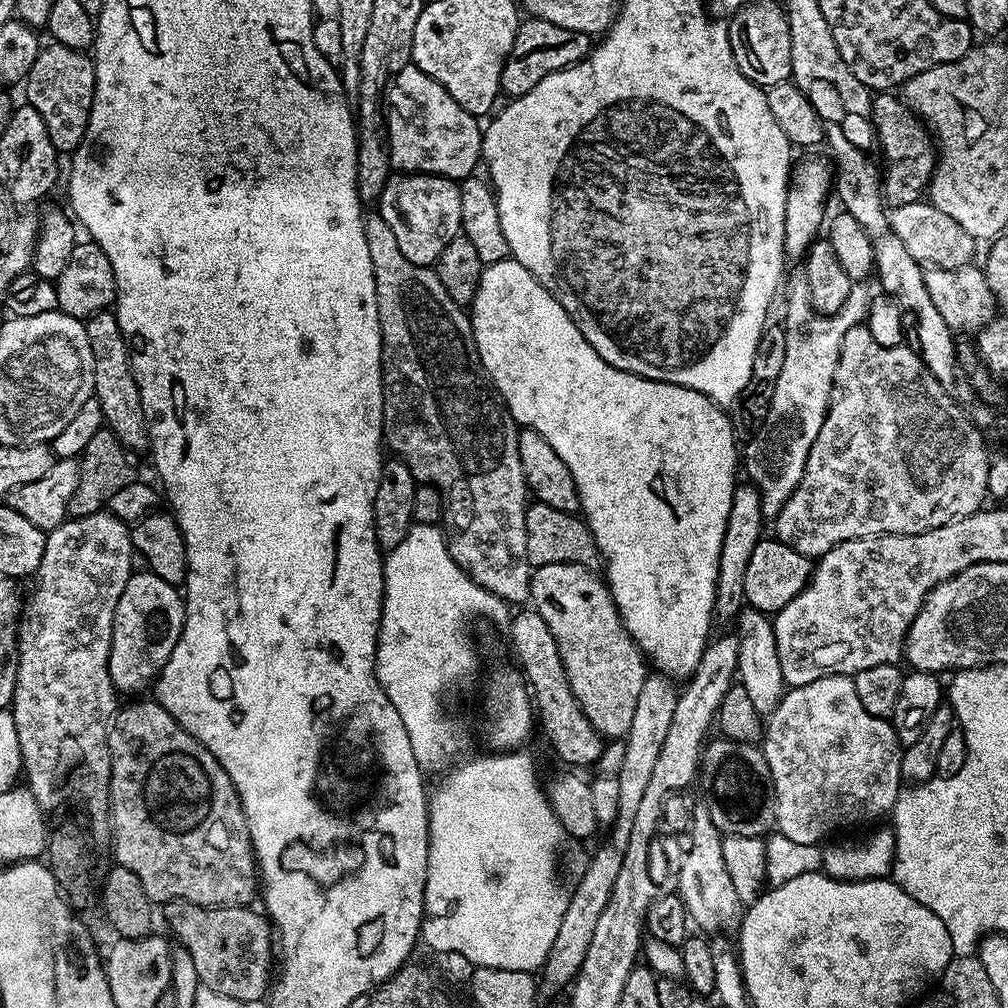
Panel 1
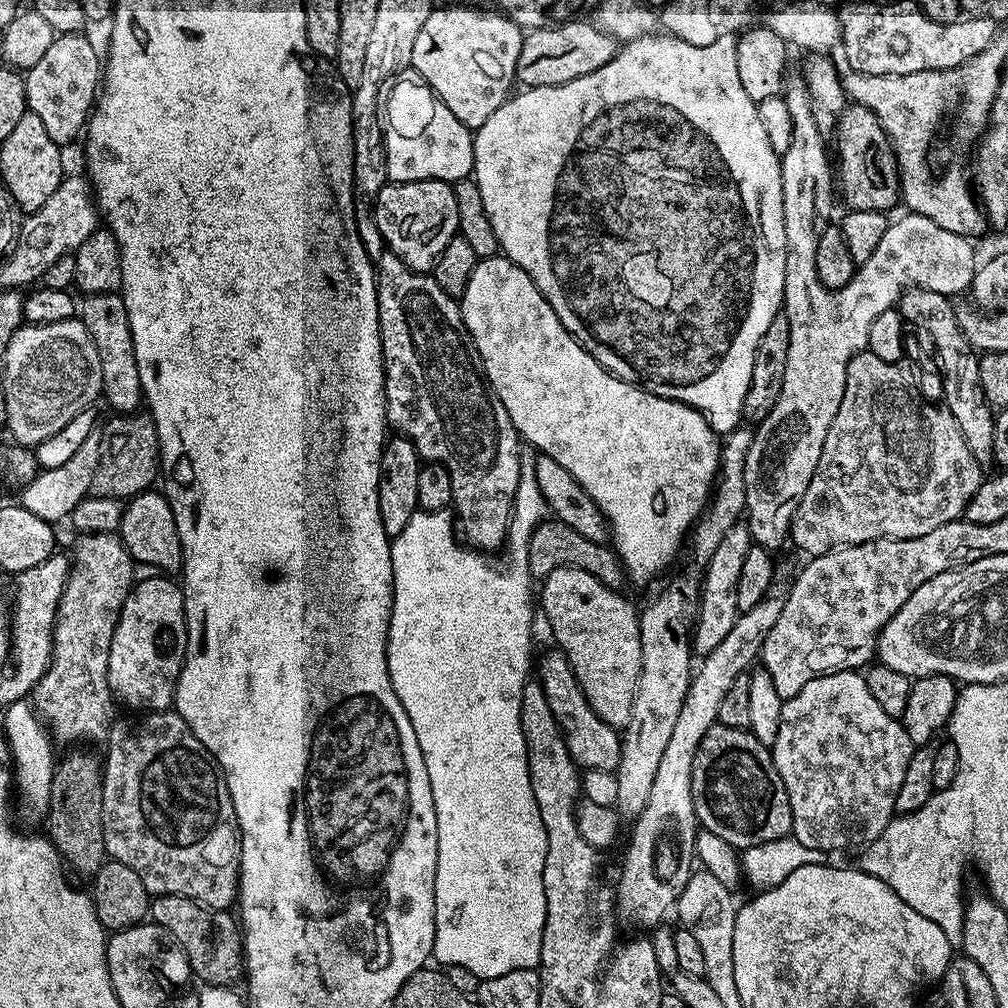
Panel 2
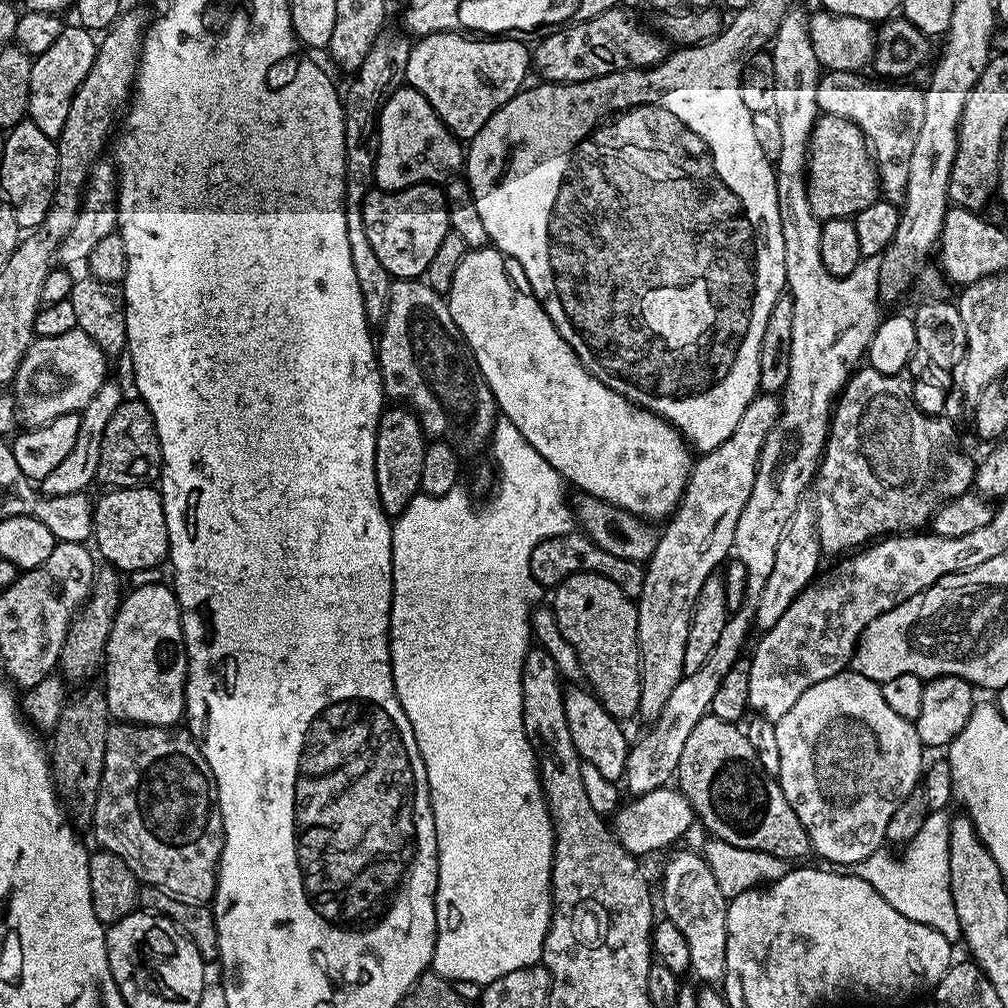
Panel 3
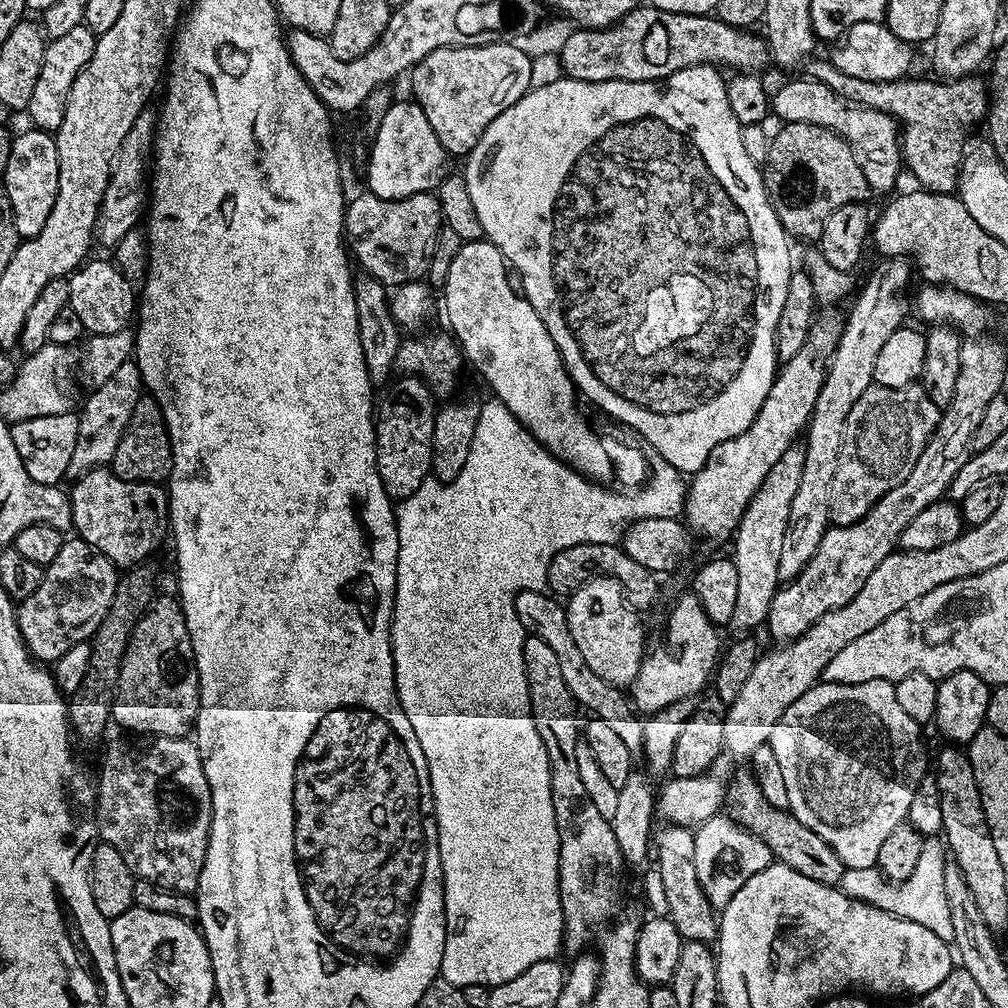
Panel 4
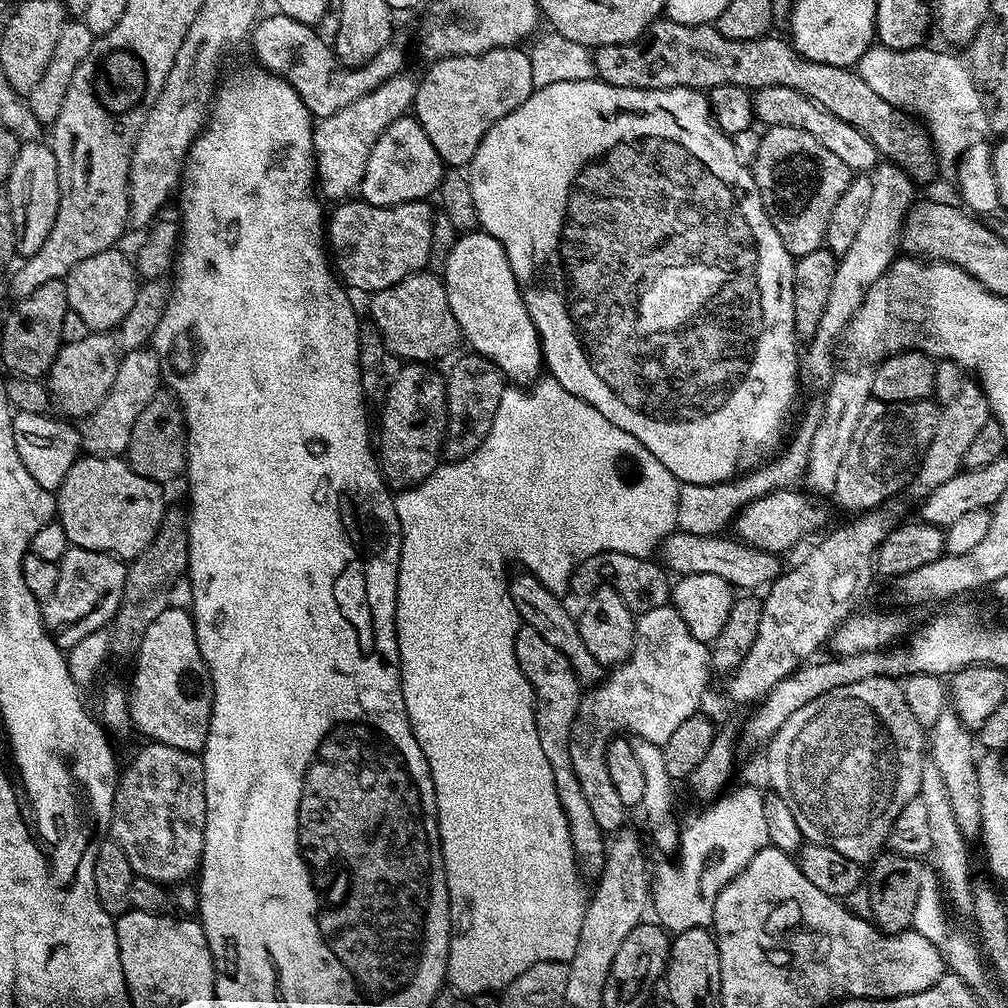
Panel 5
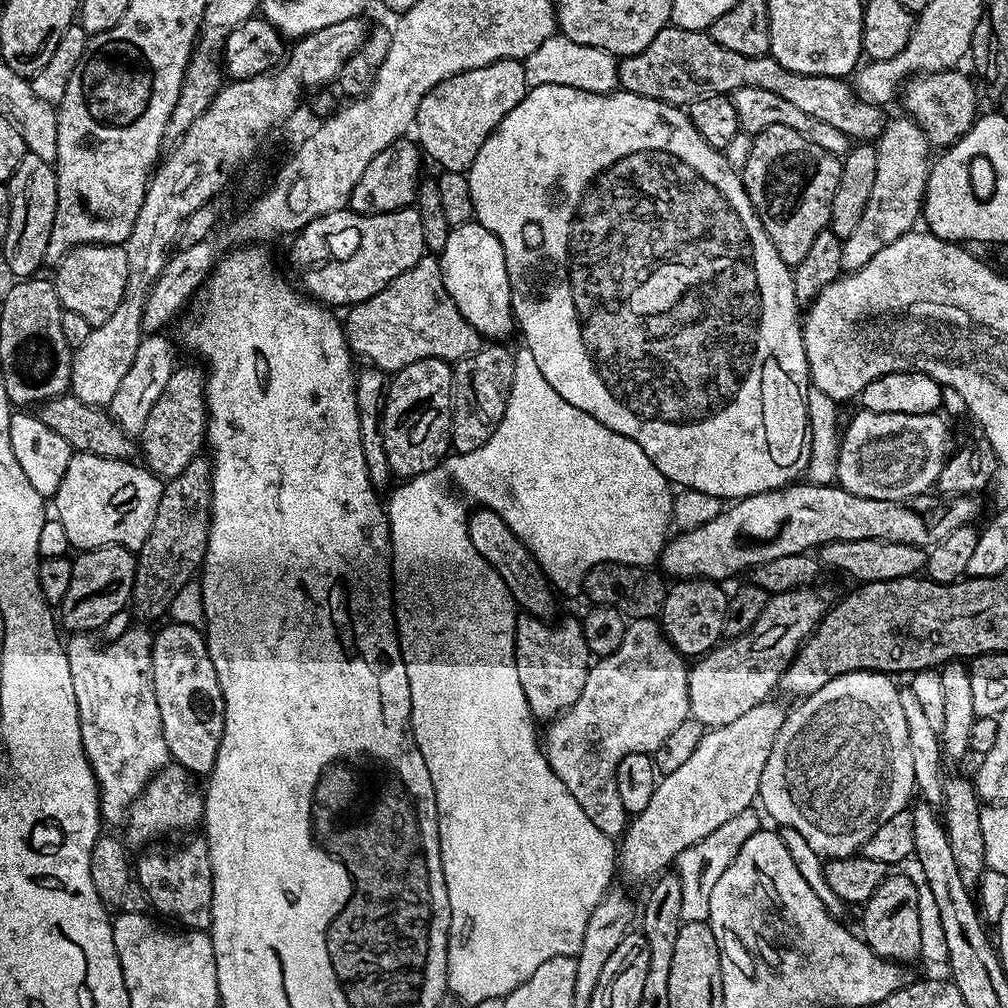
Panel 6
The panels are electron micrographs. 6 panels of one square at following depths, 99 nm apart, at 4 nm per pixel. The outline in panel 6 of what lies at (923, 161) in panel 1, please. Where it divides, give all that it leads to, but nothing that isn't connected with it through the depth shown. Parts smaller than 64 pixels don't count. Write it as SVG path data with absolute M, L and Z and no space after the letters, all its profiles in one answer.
M781 124L778 126L770 126L766 130L762 130L758 133L757 136L752 137L750 158L746 158L746 166L742 170L744 189L750 198L750 202L754 206L754 210L758 214L758 218L762 222L762 226L766 230L766 234L770 238L770 242L774 242L774 250L778 250L778 258L782 258L782 262L786 262L790 266L795 266L798 262L802 262L802 258L806 258L806 253L810 251L810 246L814 246L814 238L819 232L825 231L825 229L828 228L830 202L834 202L834 190L838 190L841 163L841 157L822 150L822 146L814 146L814 142L810 142L802 134L798 134L798 130L790 130L790 126L782 126Z

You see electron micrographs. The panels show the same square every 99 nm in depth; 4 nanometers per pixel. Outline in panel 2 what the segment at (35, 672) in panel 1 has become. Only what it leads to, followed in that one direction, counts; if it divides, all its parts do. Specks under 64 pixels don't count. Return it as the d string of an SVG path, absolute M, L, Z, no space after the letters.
M89 532L79 537L80 541L73 546L70 551L70 567L68 570L68 581L62 590L62 596L56 607L56 621L52 627L52 657L48 662L48 669L42 674L42 678L32 689L30 693L30 703L35 709L37 716L46 725L53 741L68 744L64 746L76 746L79 740L100 740L100 742L107 741L108 730L112 727L114 713L112 713L112 704L114 705L114 697L110 686L108 685L108 663L110 662L110 642L114 638L114 630L116 623L120 617L120 608L126 602L129 592L132 591L134 585L130 578L130 570L134 563L131 554L126 550L124 543L120 541L119 535L110 532Z

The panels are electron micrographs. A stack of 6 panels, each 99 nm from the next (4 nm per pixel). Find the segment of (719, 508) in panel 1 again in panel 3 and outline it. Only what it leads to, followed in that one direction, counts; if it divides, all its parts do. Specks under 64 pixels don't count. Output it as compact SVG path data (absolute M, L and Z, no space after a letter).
M495 246L471 249L462 262L458 262L454 282L446 294L450 318L454 318L454 326L458 326L468 349L474 354L494 394L499 415L509 420L520 436L526 438L565 481L572 483L573 480L579 491L589 492L622 510L630 510L649 522L667 521L680 504L692 474L694 456L684 437L675 426L654 415L649 408L633 404L586 371L535 296L520 296L504 264L506 257Z

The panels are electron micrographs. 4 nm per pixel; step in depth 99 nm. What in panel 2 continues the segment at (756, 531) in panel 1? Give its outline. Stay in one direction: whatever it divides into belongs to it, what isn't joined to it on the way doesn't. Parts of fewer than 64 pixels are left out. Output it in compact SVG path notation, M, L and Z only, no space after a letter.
M737 522L730 526L730 530L726 530L722 542L718 542L718 550L714 550L707 564L703 565L700 607L696 610L694 621L694 648L701 657L708 656L714 646L722 643L722 638L730 634L734 622L740 617L738 578L742 578L742 565L746 562L746 554L750 554L753 547L747 523Z

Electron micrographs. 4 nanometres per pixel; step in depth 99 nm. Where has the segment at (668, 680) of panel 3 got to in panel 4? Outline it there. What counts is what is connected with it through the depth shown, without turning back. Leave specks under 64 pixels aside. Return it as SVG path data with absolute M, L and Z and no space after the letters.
M823 316L813 320L806 346L802 346L790 362L779 365L770 394L766 394L752 425L742 430L742 434L718 445L708 455L703 467L691 477L692 485L689 488L687 485L682 500L682 516L693 533L700 535L701 532L708 540L727 541L735 533L746 506L762 486L766 474L770 474L774 462L778 462L778 458L782 458L807 429L832 351L843 332L841 317Z

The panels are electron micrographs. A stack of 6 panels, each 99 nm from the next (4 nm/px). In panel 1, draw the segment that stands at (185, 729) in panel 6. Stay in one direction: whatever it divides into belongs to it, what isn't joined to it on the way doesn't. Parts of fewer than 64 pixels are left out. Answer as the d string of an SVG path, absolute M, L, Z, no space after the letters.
M150 570L133 572L132 577L126 582L126 590L122 590L122 596L118 598L118 606L114 610L114 626L112 627L112 645L110 646L110 678L116 687L117 693L140 692L143 688L151 689L162 666L170 658L174 646L184 629L185 597L179 596L177 585L158 578Z

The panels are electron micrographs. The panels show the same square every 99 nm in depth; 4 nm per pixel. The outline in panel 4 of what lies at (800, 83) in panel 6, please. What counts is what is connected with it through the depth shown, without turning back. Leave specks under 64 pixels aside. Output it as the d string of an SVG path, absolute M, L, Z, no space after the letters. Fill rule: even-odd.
M641 6L626 14L617 24L609 28L577 27L564 40L564 45L558 49L558 57L563 68L563 75L570 80L582 82L610 82L625 80L626 82L646 82L654 80L663 82L670 74L678 70L693 68L699 64L725 66L729 64L732 70L742 72L763 73L764 67L769 67L768 42L763 35L752 30L741 30L734 26L726 26L715 14L699 12L667 12L655 6ZM831 59L807 61L807 75L811 79L830 86L842 98L862 108L885 112L902 129L902 164L912 171L919 187L925 192L955 193L960 169L966 151L964 139L976 123L988 114L987 83L979 75L961 76L951 83L935 84L932 80L883 80L870 82L862 78L850 78L832 65ZM952 84L952 85L948 85Z

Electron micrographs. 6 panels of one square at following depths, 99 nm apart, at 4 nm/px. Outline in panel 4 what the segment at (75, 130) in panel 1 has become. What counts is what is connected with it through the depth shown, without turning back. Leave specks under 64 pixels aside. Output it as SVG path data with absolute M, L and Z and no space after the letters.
M82 23L74 26L74 30L62 34L62 38L54 38L45 43L42 71L38 73L38 83L34 85L26 109L26 116L32 119L31 123L41 128L43 132L55 134L62 126L62 118L66 118L66 102L70 98L70 86L74 86L74 78L78 78L86 62L90 62L90 54L94 54L96 37Z

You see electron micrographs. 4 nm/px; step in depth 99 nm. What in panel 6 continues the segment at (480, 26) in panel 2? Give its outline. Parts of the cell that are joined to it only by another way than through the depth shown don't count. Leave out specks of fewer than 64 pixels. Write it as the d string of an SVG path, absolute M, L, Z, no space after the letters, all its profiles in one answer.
M499 60L438 82L438 86L422 98L416 115L414 136L423 155L441 164L439 167L445 172L467 173L474 158L478 158L482 142L486 142L502 118L522 102L528 90L524 66L518 60Z

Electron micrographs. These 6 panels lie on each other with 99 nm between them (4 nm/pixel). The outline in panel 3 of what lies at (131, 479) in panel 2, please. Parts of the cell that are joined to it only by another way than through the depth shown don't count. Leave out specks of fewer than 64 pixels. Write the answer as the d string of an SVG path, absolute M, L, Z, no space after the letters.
M125 399L118 410L114 410L110 422L106 422L96 480L108 488L142 488L159 481L163 464L162 446L158 442L158 430L154 426L154 414L150 414L143 400Z

